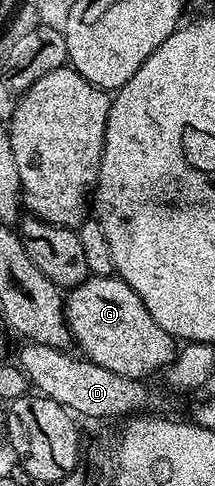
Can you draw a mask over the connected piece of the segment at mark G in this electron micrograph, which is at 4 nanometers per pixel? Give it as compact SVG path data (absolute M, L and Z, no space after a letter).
M89 276L82 284L71 287L66 294L64 315L68 318L68 331L72 334L75 345L80 345L79 353L102 368L110 368L110 372L118 372L118 376L144 380L149 377L147 374L152 374L155 370L163 371L176 357L178 346L172 335L157 324L154 316L150 316L146 304L142 304L134 288L130 288L130 284L118 276Z

